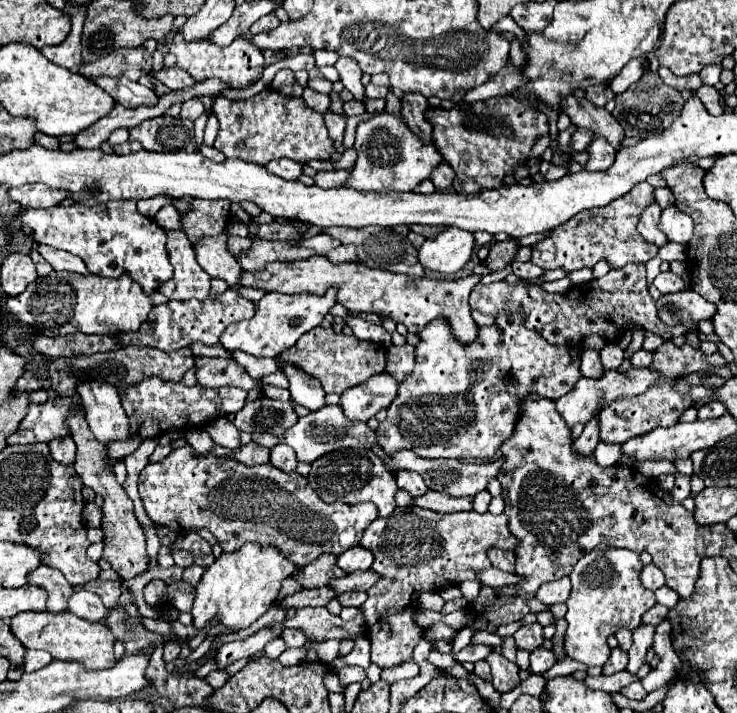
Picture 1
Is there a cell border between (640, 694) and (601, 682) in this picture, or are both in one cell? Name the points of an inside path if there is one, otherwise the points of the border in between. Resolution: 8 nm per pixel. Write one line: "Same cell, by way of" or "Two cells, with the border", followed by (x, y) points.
Two cells, with the border (621, 694), (621, 691), (625, 687), (628, 687), (630, 684), (634, 684), (634, 682), (638, 680)

